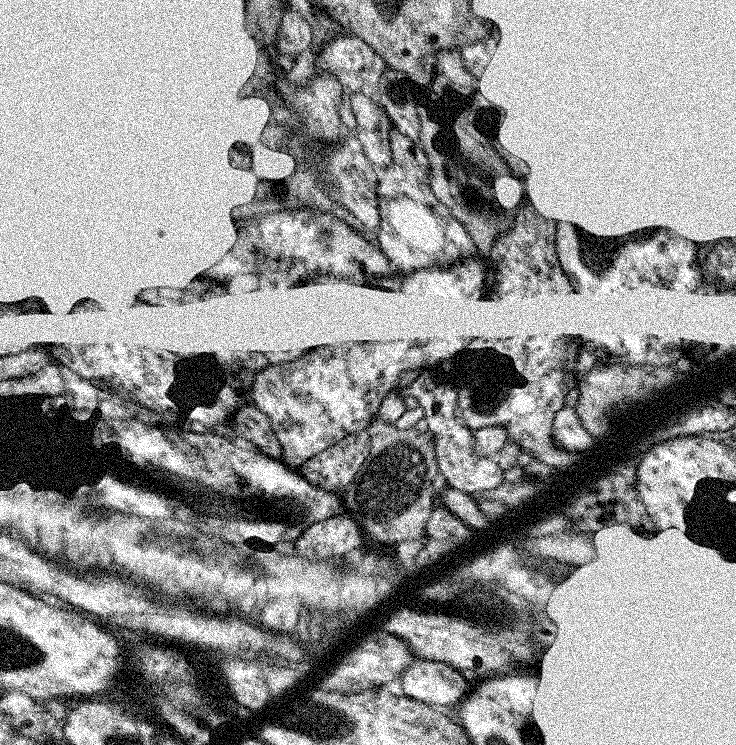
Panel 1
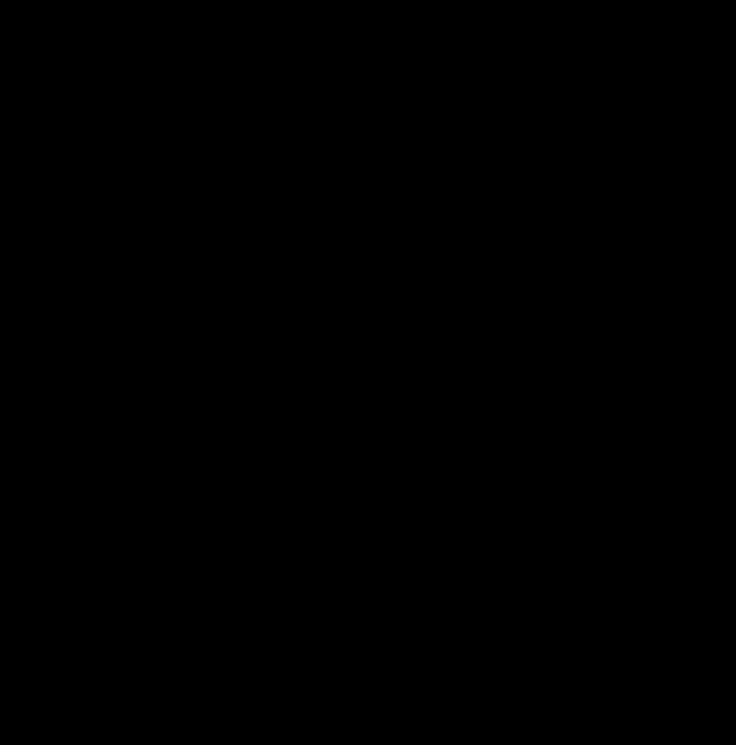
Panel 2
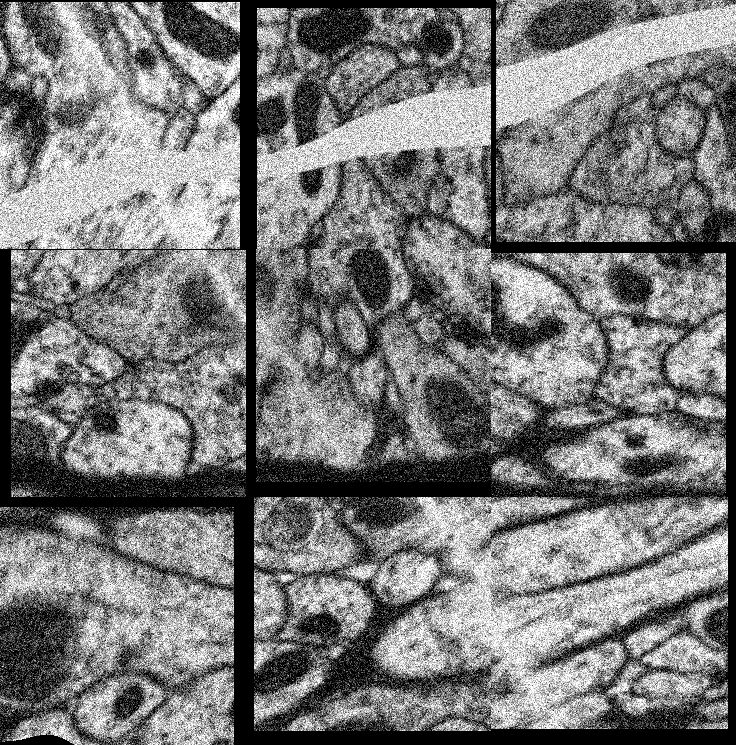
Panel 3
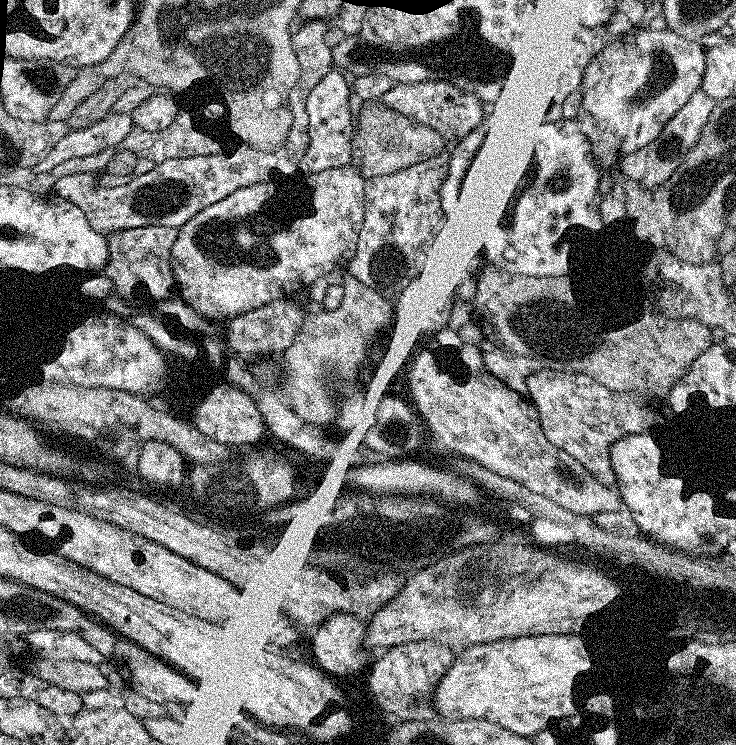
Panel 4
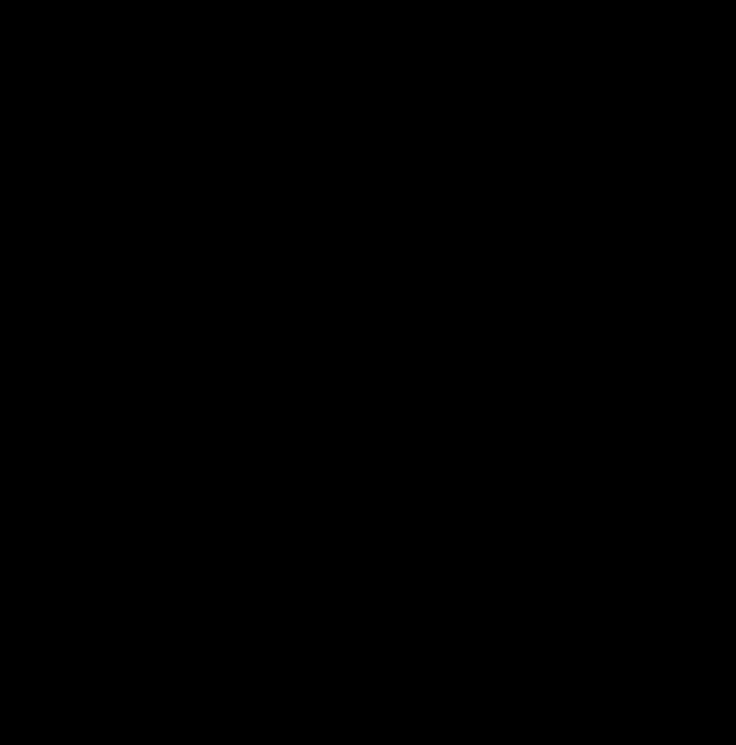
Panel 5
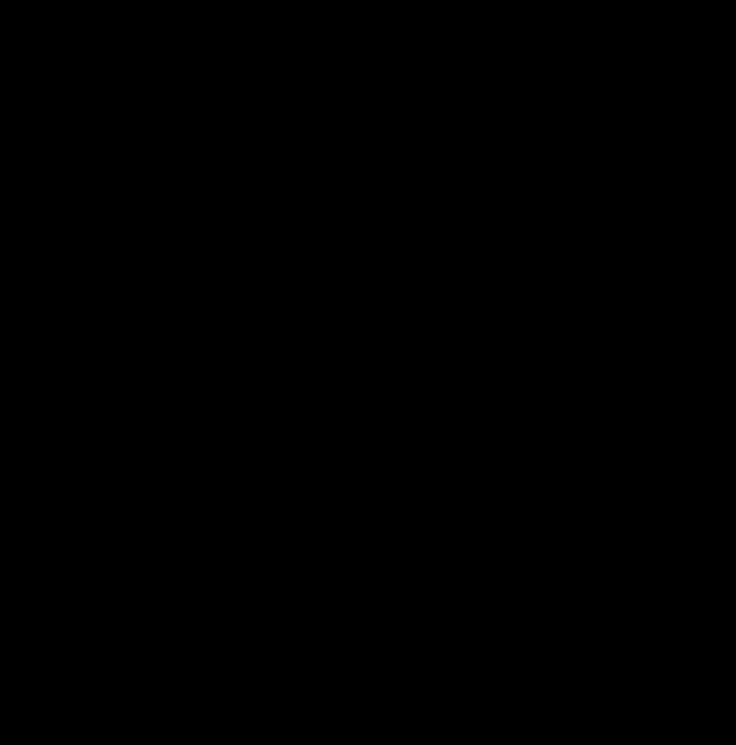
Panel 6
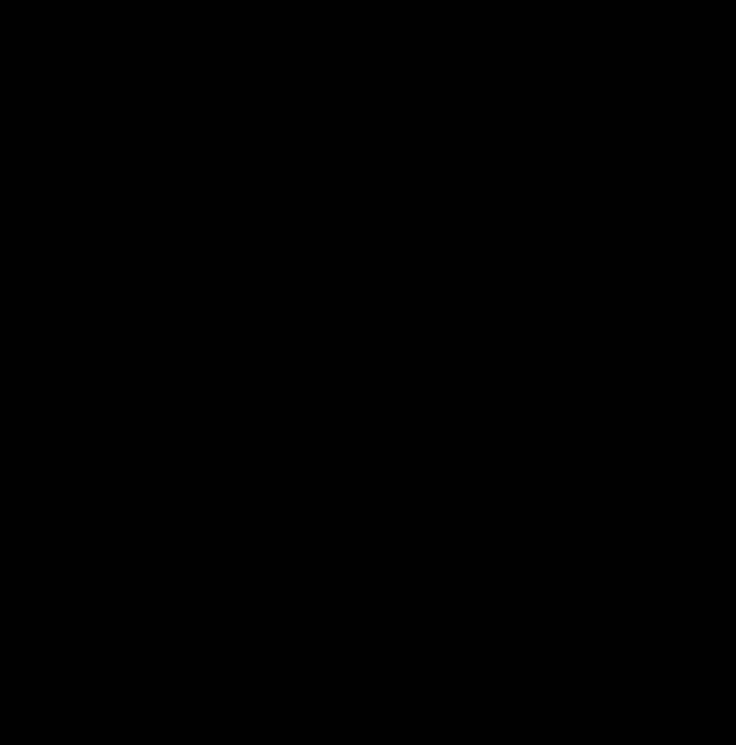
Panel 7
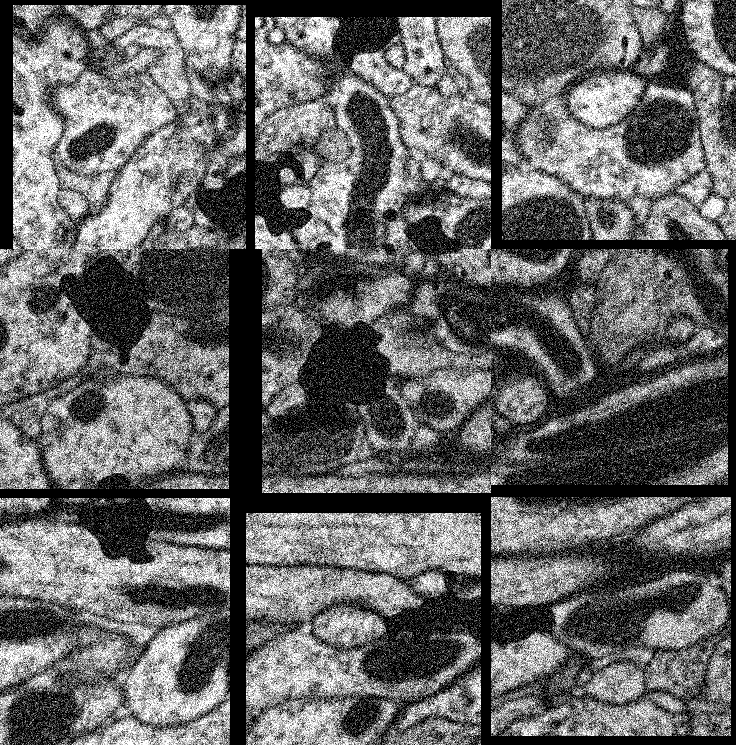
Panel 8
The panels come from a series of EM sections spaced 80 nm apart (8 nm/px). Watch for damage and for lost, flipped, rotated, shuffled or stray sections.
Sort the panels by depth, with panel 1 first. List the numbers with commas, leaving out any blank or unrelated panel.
1, 3, 4, 8

